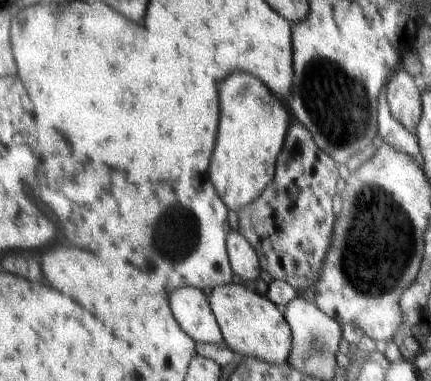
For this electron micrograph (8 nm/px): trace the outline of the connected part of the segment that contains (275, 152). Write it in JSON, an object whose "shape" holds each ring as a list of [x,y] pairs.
{"shape":[[[235,72],[227,76],[219,84],[219,98],[221,98],[221,118],[217,126],[215,148],[207,168],[207,180],[215,187],[217,196],[223,200],[227,210],[238,212],[261,196],[263,190],[273,180],[277,156],[281,154],[293,116],[281,99],[277,98],[261,80],[246,72]]]}

